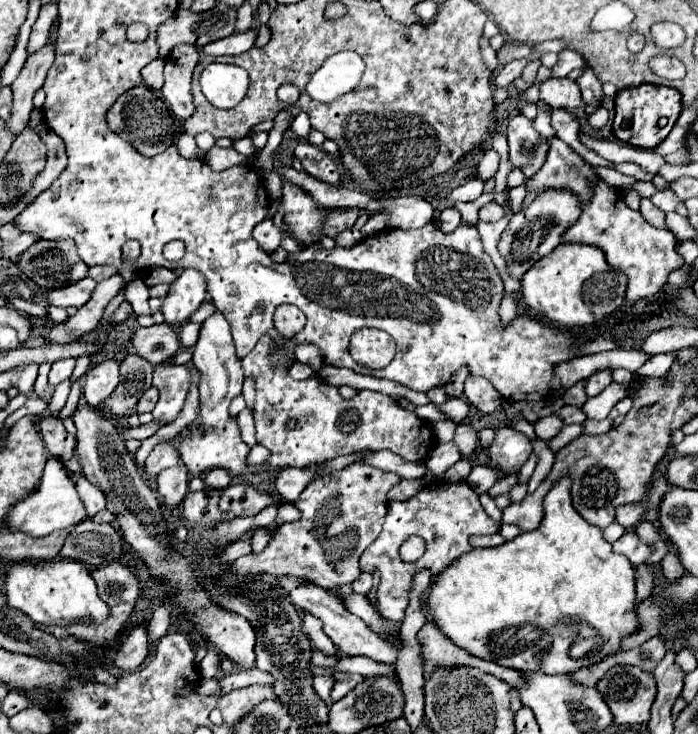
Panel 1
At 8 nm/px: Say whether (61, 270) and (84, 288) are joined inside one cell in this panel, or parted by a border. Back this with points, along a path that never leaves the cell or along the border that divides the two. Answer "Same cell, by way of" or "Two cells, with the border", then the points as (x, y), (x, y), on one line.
Two cells, with the border (45, 292), (50, 289), (69, 286), (69, 284), (73, 284), (77, 280), (88, 277)

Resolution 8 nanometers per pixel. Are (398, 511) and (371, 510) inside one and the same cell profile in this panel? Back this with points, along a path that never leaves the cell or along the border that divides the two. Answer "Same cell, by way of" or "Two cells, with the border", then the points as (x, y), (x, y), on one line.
Two cells, with the border (362, 571), (359, 566), (359, 560), (365, 553), (365, 550), (381, 534), (389, 502)

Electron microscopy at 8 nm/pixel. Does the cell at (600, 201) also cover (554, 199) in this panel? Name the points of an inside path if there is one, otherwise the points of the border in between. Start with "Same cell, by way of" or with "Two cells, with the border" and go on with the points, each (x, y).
Two cells, with the border (560, 245), (562, 231), (565, 231), (566, 227), (570, 226), (570, 223), (574, 223), (578, 215), (581, 215), (574, 192)

